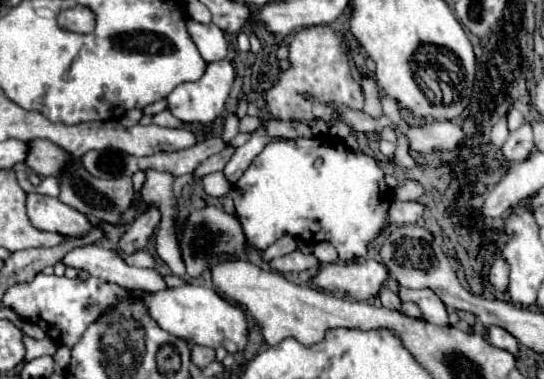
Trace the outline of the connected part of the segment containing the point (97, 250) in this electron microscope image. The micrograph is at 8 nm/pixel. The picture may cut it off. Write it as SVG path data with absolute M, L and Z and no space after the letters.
M99 244L75 248L63 258L63 262L65 262L65 266L81 268L81 270L89 272L91 276L97 276L105 282L115 282L115 284L131 288L131 290L157 292L157 290L167 288L161 274L157 274L155 270L127 266L117 256L115 250L107 250Z

